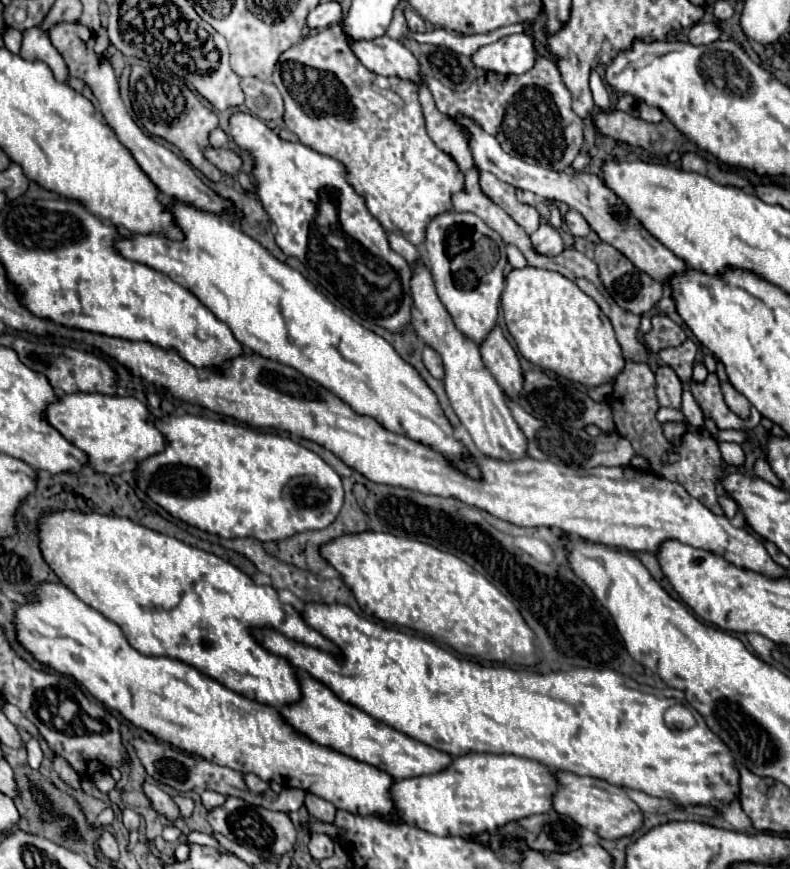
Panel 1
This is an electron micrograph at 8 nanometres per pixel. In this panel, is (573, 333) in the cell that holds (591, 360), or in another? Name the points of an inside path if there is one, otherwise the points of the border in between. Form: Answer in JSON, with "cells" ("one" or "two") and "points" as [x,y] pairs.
{"cells":"one","points":[[586,344]]}

